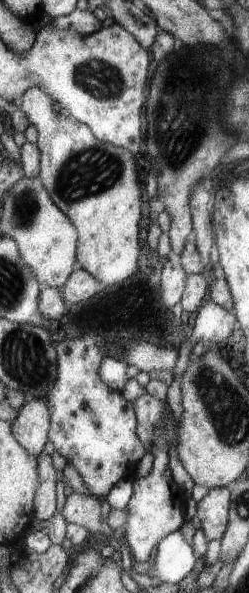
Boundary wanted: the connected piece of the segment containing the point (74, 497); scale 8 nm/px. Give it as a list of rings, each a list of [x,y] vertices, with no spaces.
[[[78,491],[71,492],[66,496],[66,502],[61,513],[68,524],[73,522],[86,527],[91,532],[91,536],[105,534],[110,531],[110,528],[107,526],[106,520],[103,519],[103,505],[101,505],[101,502],[100,497],[95,494],[84,494]]]

